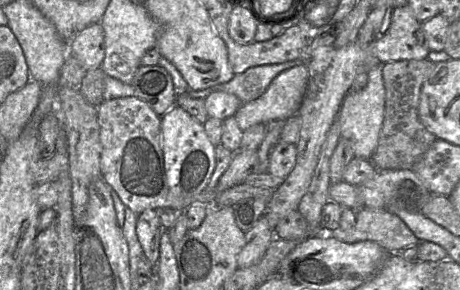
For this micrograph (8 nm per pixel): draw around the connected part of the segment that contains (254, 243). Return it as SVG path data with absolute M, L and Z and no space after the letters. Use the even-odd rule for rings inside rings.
M264 214L245 234L245 244L237 259L238 269L244 269L257 264L274 238L274 232L270 228Z

